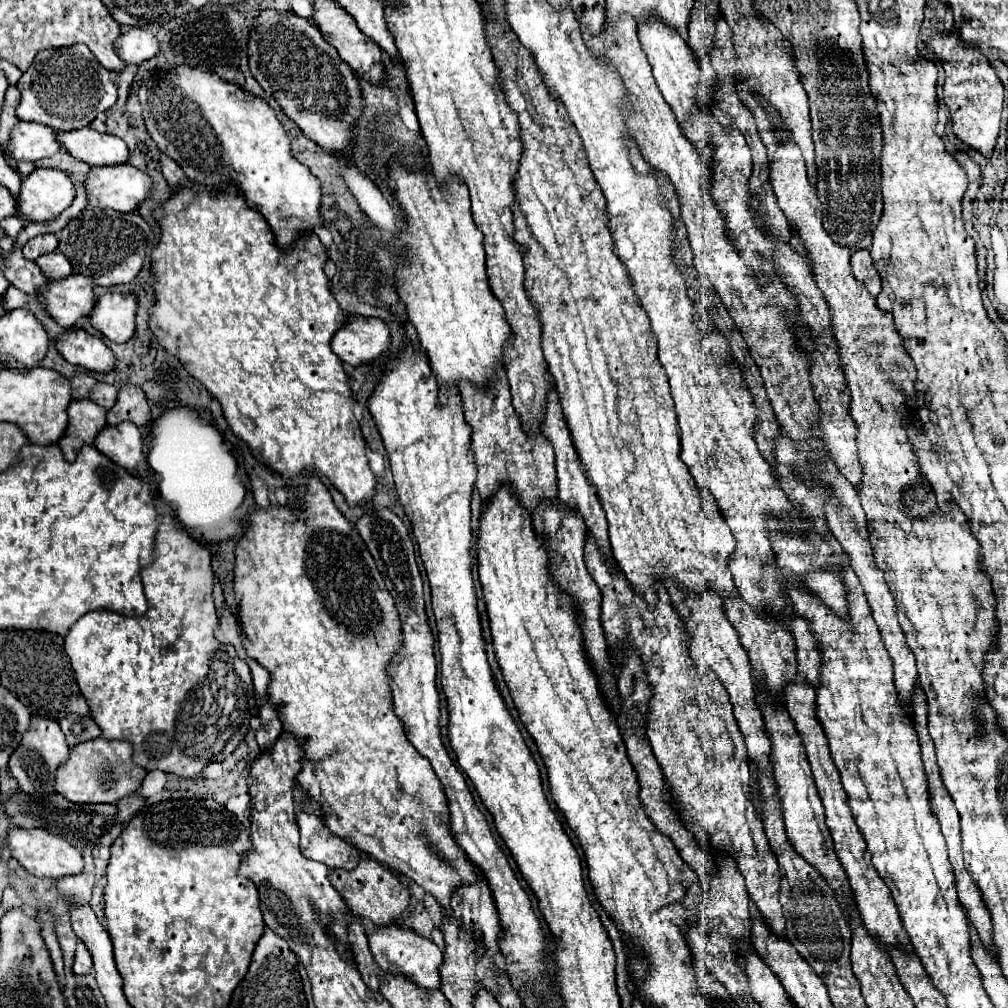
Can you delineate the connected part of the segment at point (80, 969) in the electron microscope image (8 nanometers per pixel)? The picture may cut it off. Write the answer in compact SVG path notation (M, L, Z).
M77 944L77 950L75 950L75 966L73 966L75 974L89 974L93 970L93 964L91 964L91 954L89 950L85 948L85 944Z

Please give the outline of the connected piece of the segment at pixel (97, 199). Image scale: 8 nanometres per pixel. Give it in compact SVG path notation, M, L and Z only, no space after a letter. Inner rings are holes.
M131 164L97 166L87 174L85 190L89 192L87 208L133 212L147 198L151 178Z

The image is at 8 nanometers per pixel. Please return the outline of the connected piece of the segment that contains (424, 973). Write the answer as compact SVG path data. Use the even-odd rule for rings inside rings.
M391 924L385 928L379 926L375 932L367 934L367 940L371 954L383 972L403 974L419 988L439 988L439 966L443 962L443 952L431 940L417 936L417 932L409 932L409 928L403 928L399 924Z

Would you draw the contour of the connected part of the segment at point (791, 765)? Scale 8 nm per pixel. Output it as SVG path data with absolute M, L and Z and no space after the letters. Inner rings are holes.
M753 676L753 684L755 684L755 692L757 692L757 706L761 708L767 736L771 740L769 764L773 770L773 780L777 784L777 794L781 800L781 812L783 812L785 832L789 836L789 842L793 844L795 852L801 854L801 858L809 860L809 864L813 864L821 872L821 876L827 880L829 888L833 888L837 902L843 908L845 920L851 920L849 906L853 902L853 892L851 892L847 876L835 856L833 840L831 840L829 828L825 826L825 808L817 794L817 788L815 788L813 776L811 776L811 768L809 768L809 762L805 756L805 748L801 744L801 736L797 736L797 730L793 728L793 720L787 710L777 712L777 708L769 708L769 704L765 704L765 692L761 692L761 688L757 686L757 676Z

